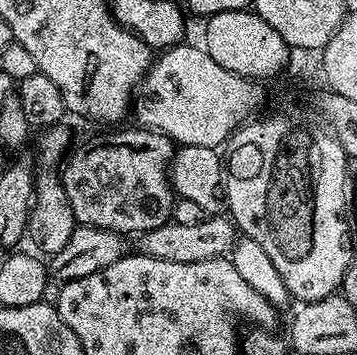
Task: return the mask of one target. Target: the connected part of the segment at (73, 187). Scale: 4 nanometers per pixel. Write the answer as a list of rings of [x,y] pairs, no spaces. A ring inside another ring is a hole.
[[[132,127],[105,132],[87,141],[64,161],[61,185],[78,224],[122,234],[140,234],[170,223],[175,193],[169,182],[169,162],[175,145],[150,128]]]

